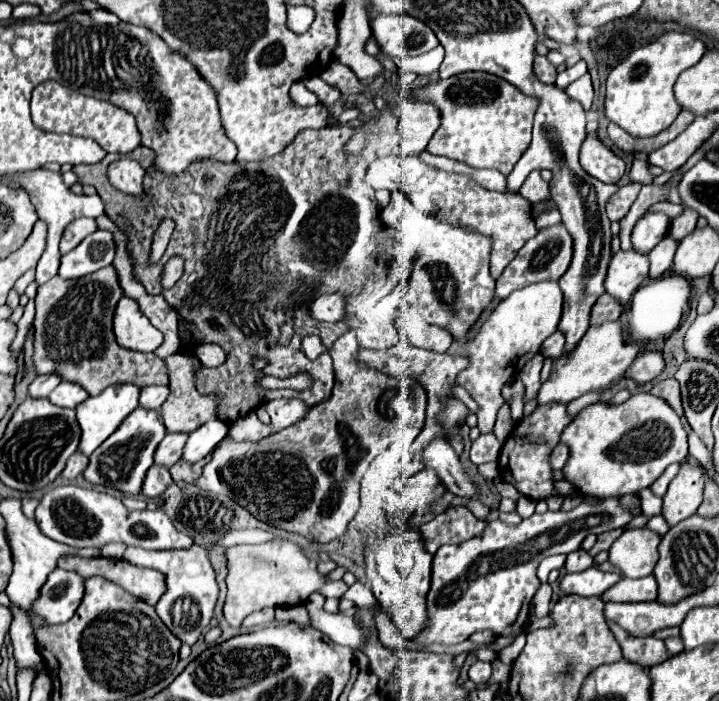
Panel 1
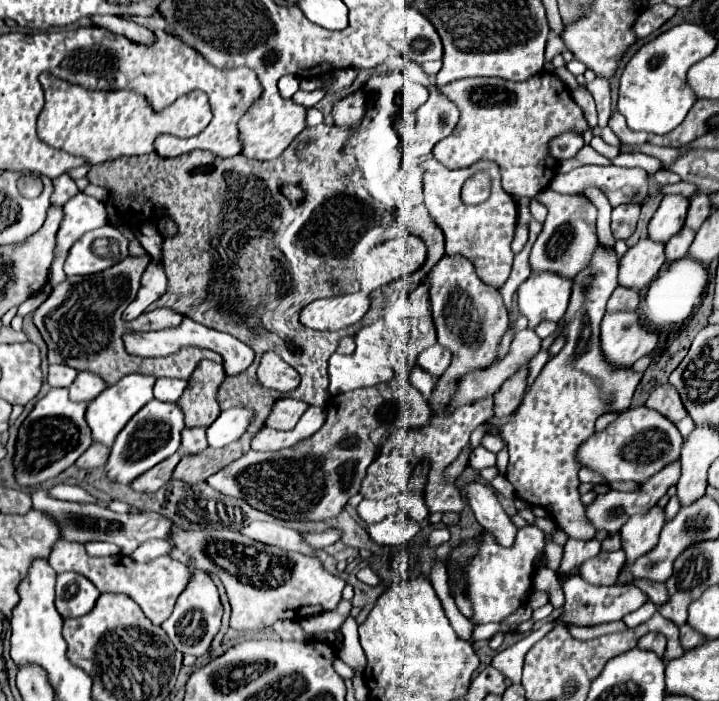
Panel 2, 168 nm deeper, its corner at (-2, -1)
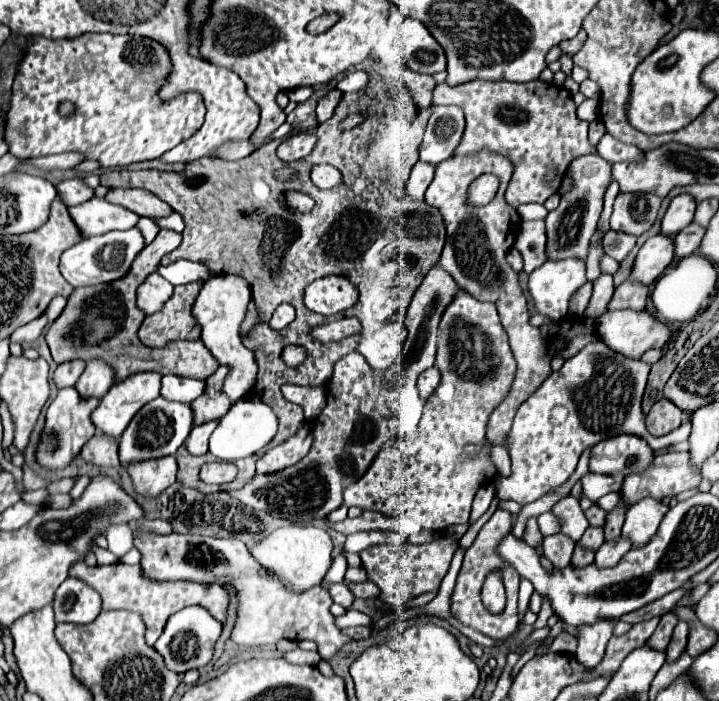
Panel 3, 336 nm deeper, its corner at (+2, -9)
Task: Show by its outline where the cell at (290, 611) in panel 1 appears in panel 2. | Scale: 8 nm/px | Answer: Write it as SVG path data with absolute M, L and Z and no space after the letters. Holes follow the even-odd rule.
M342 600L334 610L305 618L300 622L300 626L308 635L313 636L327 631L334 632L340 628L340 624L344 624L350 610L352 610L352 604L348 600Z

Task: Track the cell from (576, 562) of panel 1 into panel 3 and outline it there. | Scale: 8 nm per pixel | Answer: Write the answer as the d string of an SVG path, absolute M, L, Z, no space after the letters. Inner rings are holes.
M590 526L590 528L584 532L584 536L576 542L576 546L586 548L586 550L592 550L592 552L596 552L602 544L604 544L604 530L602 530L602 528L592 528L592 526Z

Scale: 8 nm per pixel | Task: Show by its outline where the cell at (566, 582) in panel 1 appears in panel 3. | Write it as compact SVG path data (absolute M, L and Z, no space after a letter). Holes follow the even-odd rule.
M620 536L618 540L614 540L614 542L604 542L604 544L600 546L600 550L596 552L594 564L596 564L598 568L610 568L610 566L618 564L618 562L622 560L622 556L624 556L630 548L632 548L630 540L624 540L622 536Z

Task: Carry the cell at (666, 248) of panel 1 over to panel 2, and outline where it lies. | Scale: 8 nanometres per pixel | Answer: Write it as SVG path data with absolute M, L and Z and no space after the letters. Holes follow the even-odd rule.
M684 226L678 234L674 234L666 242L666 260L674 262L678 258L684 258L686 252L688 252L688 248L690 248L690 244L692 244L692 240L694 240L694 236L696 236L696 232L690 230L688 226Z

